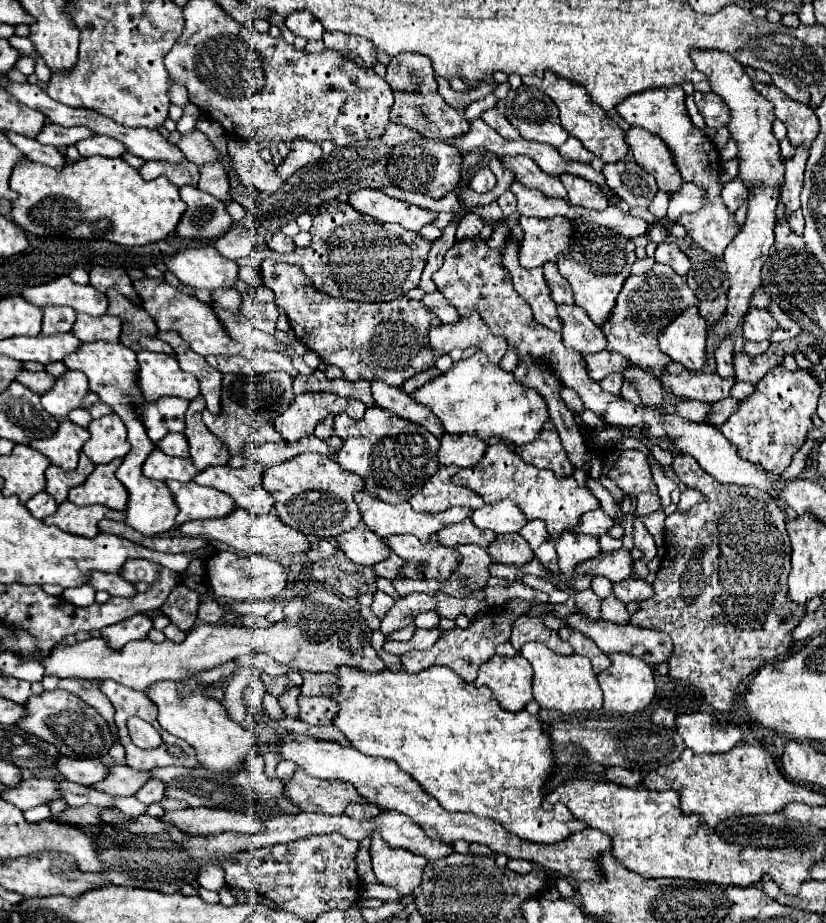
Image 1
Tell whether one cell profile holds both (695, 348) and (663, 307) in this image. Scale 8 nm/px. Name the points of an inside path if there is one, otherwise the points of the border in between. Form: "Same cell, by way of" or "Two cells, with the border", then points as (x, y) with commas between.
Two cells, with the border (671, 362), (671, 358), (661, 351), (658, 336), (683, 311), (686, 311), (689, 307), (698, 306)

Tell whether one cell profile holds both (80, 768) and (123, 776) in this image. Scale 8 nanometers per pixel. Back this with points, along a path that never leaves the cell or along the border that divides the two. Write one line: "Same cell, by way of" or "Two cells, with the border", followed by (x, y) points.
Two cells, with the border (93, 786), (103, 781), (106, 777), (110, 775), (110, 768), (108, 768), (108, 766), (106, 766), (100, 760), (100, 758)

